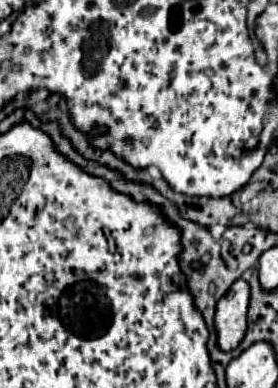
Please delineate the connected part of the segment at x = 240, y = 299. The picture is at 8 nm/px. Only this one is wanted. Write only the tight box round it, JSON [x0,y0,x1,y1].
[214,278,250,352]

